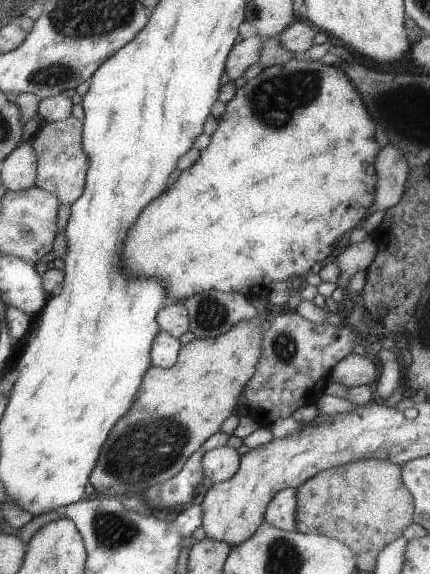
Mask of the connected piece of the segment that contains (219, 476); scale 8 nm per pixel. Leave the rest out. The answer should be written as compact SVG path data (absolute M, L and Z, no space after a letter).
M225 445L207 451L201 463L203 478L209 479L212 484L217 484L233 477L238 469L240 456Z

